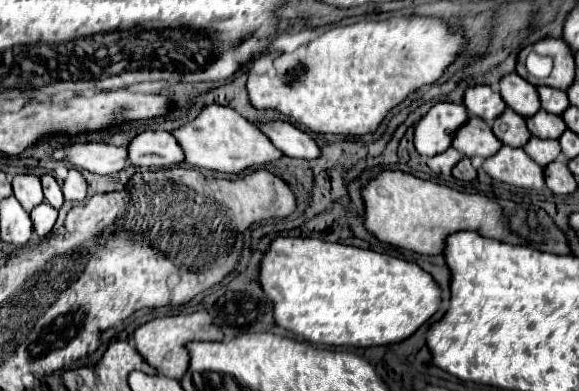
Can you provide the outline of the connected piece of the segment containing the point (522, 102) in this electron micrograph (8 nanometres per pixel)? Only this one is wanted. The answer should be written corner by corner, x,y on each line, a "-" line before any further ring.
517,73
503,77
499,91
501,91
501,97
507,103
507,107
511,107
523,119
533,117
541,109
537,89
531,83
527,83
525,79
521,79

